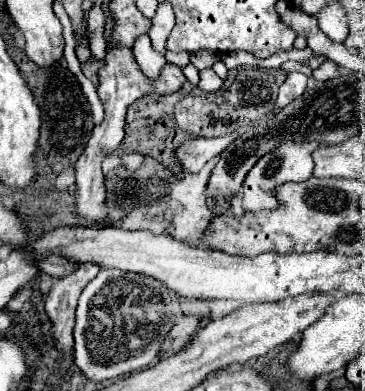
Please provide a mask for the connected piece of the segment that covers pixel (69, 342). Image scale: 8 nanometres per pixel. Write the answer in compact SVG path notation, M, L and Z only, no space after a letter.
M92 262L76 264L76 270L68 276L62 276L52 286L48 298L46 298L46 314L54 322L54 340L64 356L64 366L70 366L72 360L72 346L74 346L74 312L76 312L76 300L82 292L82 288L100 272L100 266Z

